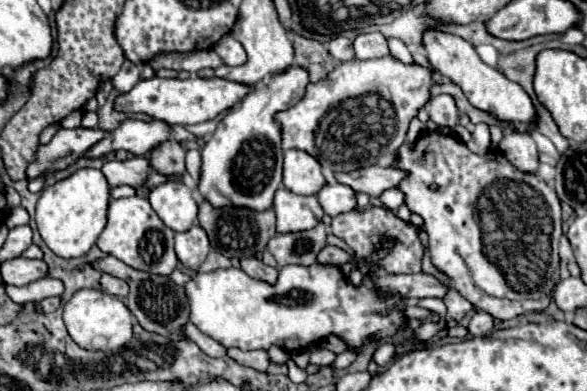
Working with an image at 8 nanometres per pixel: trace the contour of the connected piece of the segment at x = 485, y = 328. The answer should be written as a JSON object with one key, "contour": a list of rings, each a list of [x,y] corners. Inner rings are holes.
{"contour":[[[477,312],[469,322],[469,332],[473,336],[487,336],[493,330],[493,316],[487,312]]]}

